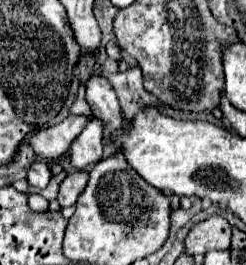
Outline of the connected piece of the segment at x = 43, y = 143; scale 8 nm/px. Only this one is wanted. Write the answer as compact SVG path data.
M67 116L61 124L35 132L29 138L37 156L45 158L61 158L73 144L73 140L81 134L83 126L87 126L87 116Z

